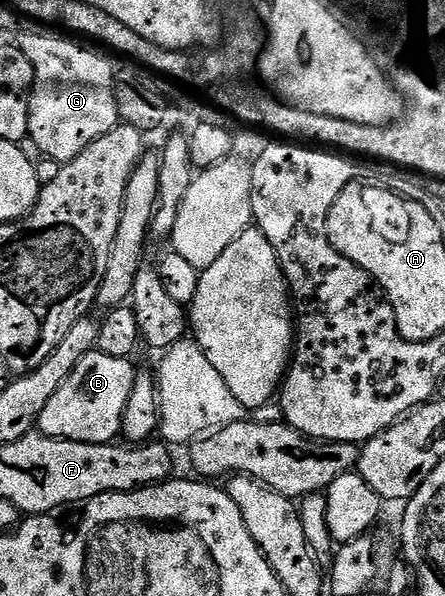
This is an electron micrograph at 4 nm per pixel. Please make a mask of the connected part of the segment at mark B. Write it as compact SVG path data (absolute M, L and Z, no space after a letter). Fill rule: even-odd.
M100 351L83 355L71 371L71 375L51 395L47 407L39 415L36 428L46 437L58 437L64 441L78 441L92 445L107 445L121 437L123 411L127 399L131 399L131 387L135 383L138 370L128 357L116 357Z

